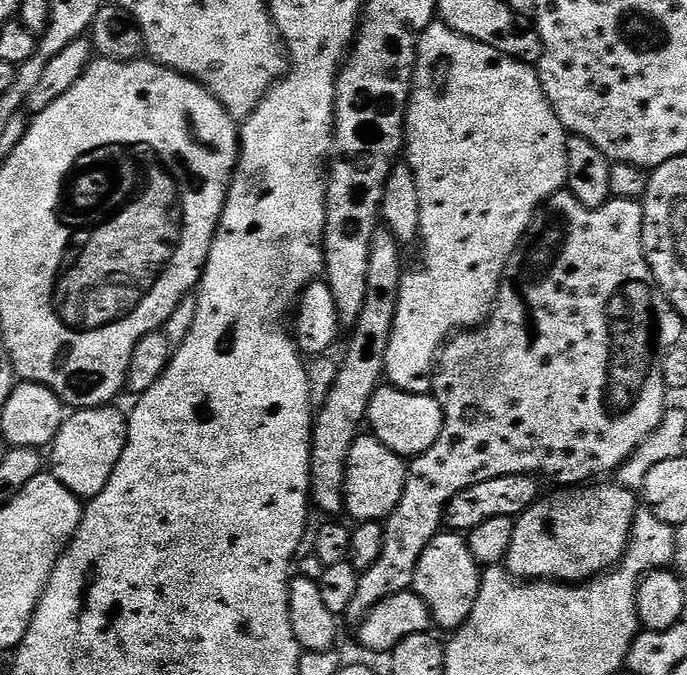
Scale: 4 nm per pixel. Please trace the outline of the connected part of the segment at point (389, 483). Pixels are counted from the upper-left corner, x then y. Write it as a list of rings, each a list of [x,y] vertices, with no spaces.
[[[361,434],[350,446],[350,454],[346,462],[346,474],[344,475],[344,512],[352,515],[356,522],[379,521],[383,522],[398,506],[402,498],[402,490],[406,486],[406,474],[408,466],[405,457],[394,454],[382,441],[371,434]]]

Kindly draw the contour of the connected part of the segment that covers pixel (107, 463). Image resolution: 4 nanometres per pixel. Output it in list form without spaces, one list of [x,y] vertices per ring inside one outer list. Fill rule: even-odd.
[[[116,406],[103,408],[82,408],[73,411],[65,419],[58,430],[56,439],[50,445],[50,474],[66,486],[81,501],[93,500],[102,490],[106,490],[106,482],[110,482],[110,474],[114,474],[114,466],[118,466],[118,458],[122,458],[122,450],[128,445],[128,416],[120,413]]]

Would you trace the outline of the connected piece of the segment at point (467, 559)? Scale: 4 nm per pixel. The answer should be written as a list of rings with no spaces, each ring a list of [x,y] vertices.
[[[444,530],[433,538],[426,550],[422,550],[412,588],[429,608],[436,628],[455,630],[463,626],[474,610],[481,575],[481,565],[470,554],[467,539],[463,535]]]

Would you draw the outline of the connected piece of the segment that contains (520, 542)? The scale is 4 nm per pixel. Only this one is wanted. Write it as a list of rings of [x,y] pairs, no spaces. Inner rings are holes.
[[[592,482],[587,486],[564,486],[559,490],[560,492],[552,492],[541,495],[540,499],[535,504],[523,512],[521,516],[515,517],[516,525],[514,526],[514,538],[510,538],[510,550],[508,551],[508,558],[506,567],[509,574],[521,582],[539,582],[541,580],[551,580],[553,582],[587,582],[596,579],[597,576],[613,569],[620,563],[620,559],[624,557],[624,552],[628,548],[628,539],[632,536],[632,523],[636,520],[638,511],[637,495],[629,488],[623,488],[619,482],[612,482],[612,484],[604,484],[608,482]]]

